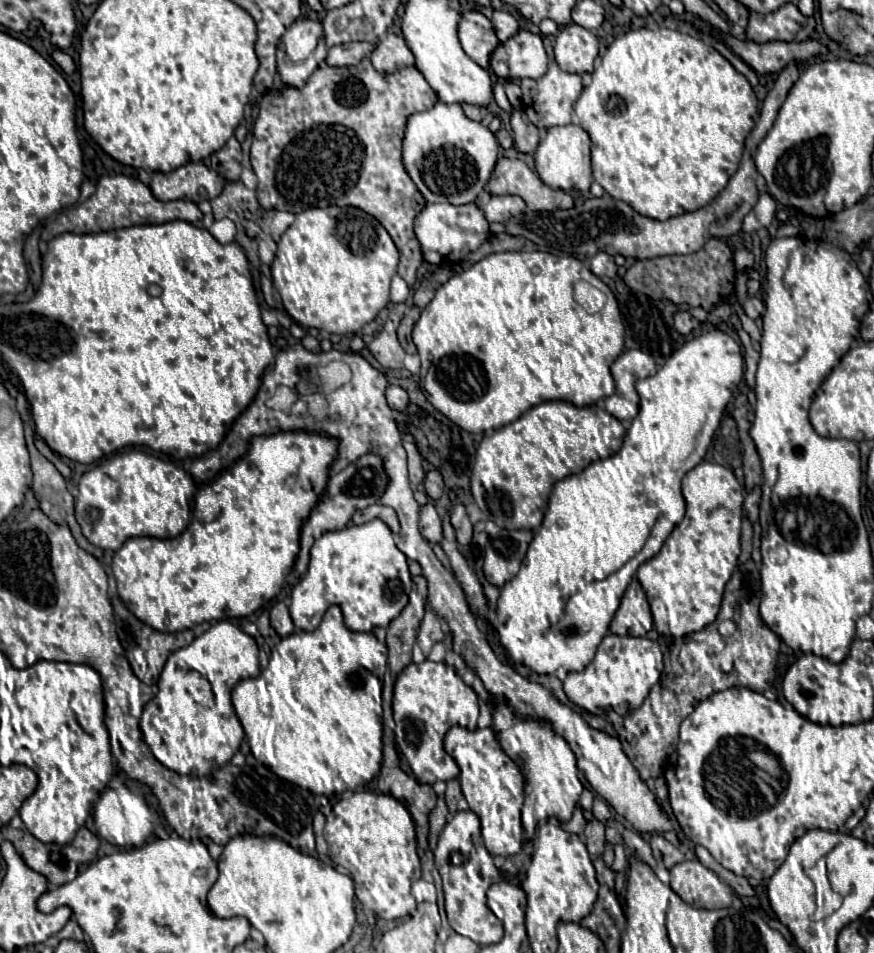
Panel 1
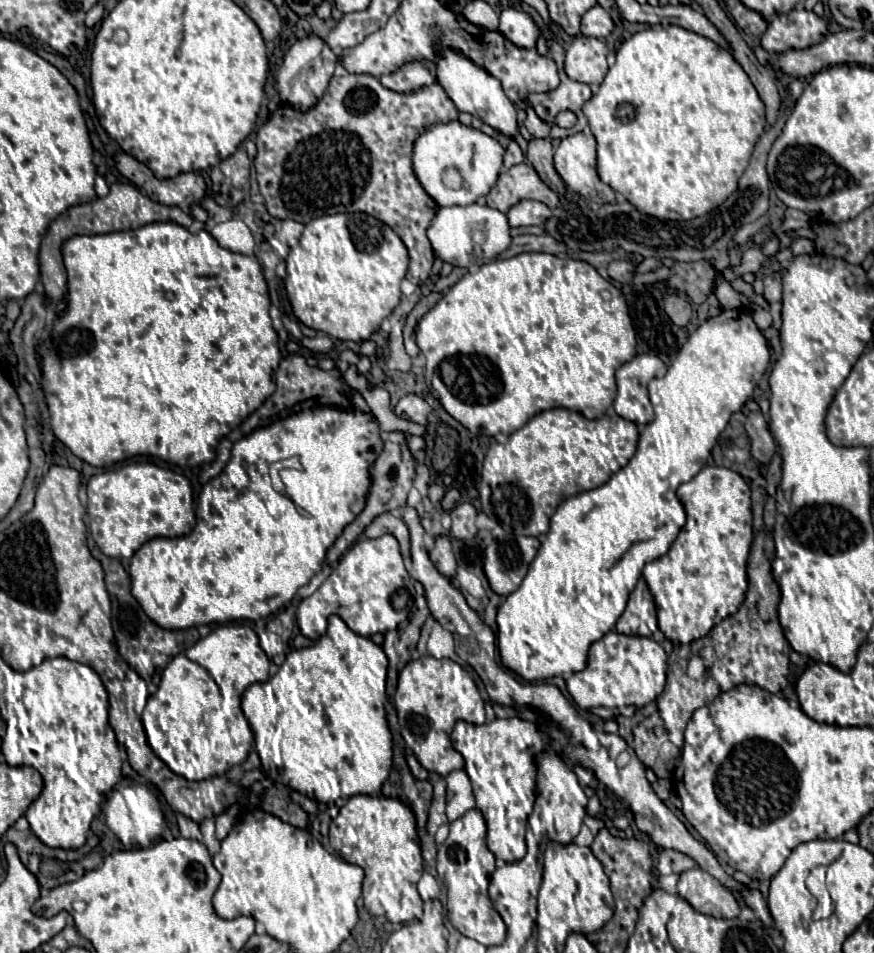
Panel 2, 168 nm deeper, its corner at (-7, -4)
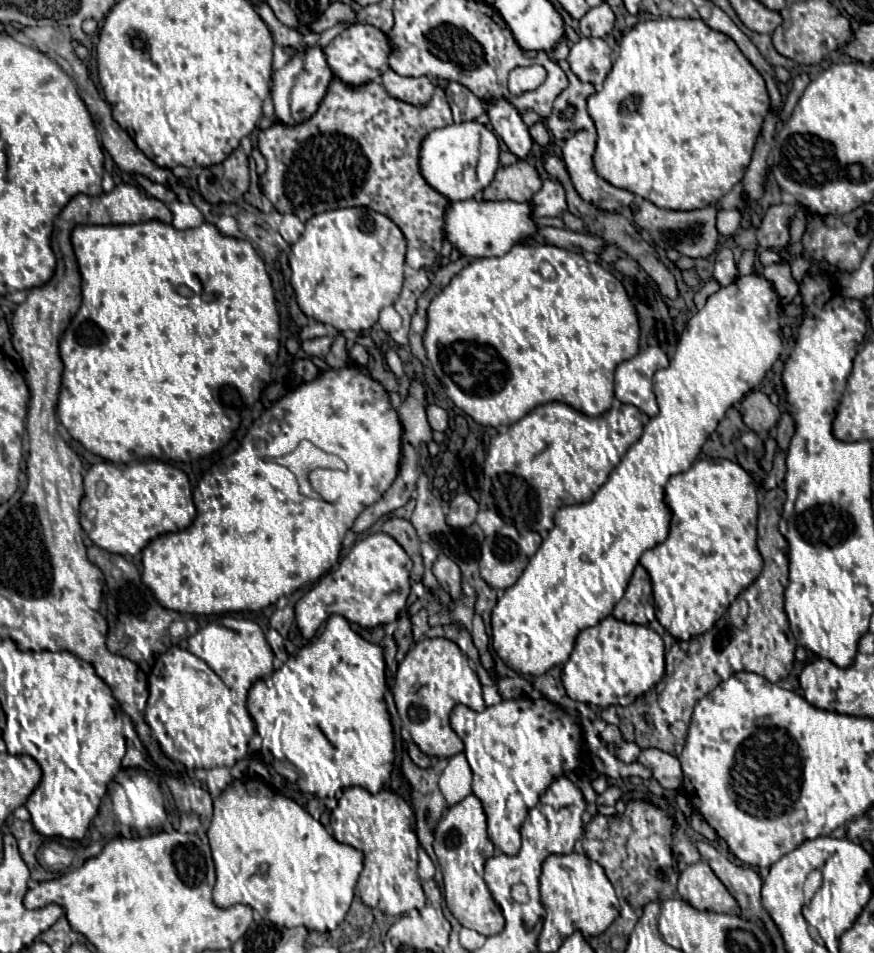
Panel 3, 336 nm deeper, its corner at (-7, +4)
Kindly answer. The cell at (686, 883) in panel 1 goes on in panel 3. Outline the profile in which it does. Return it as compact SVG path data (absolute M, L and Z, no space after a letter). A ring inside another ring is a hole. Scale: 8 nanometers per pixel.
M706 862L690 864L678 878L678 896L696 910L712 910L740 916L738 902L718 880Z

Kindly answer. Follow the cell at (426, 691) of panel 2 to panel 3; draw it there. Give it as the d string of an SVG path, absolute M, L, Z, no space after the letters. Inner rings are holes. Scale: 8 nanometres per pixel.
M426 638L408 650L406 658L398 666L394 700L402 720L402 726L410 732L418 748L428 756L450 758L464 750L462 740L450 730L450 712L456 704L470 706L480 712L486 708L482 700L482 688L476 672L470 668L468 658L448 638Z

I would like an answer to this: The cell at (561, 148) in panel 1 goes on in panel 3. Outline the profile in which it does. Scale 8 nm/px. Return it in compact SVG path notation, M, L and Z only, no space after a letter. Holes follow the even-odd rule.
M580 130L576 132L572 138L568 138L564 142L564 148L562 148L562 160L566 164L566 170L572 178L572 184L576 188L576 192L586 200L586 202L592 202L592 206L600 208L600 210L608 210L608 212L618 212L622 208L634 208L634 202L632 202L632 194L628 190L622 190L622 188L616 188L612 184L608 184L606 180L602 180L596 170L594 170L594 164L592 164L592 156L594 156L594 148L596 148L597 132L593 130Z

